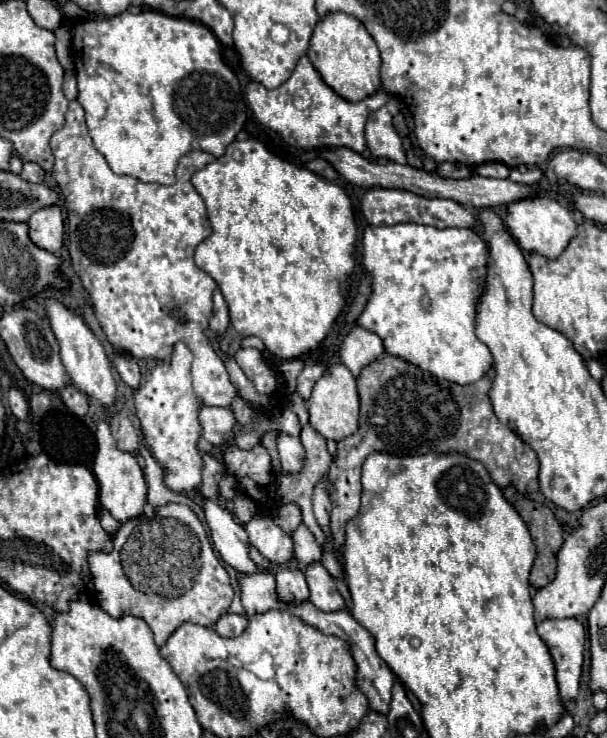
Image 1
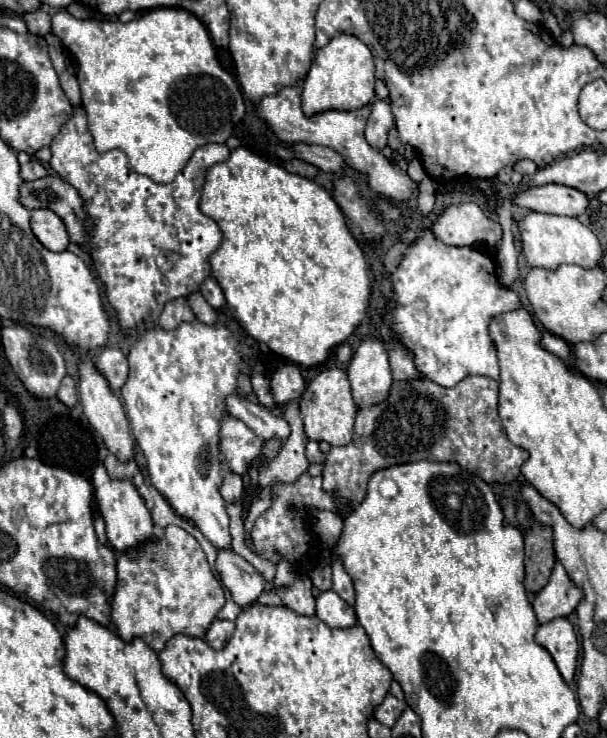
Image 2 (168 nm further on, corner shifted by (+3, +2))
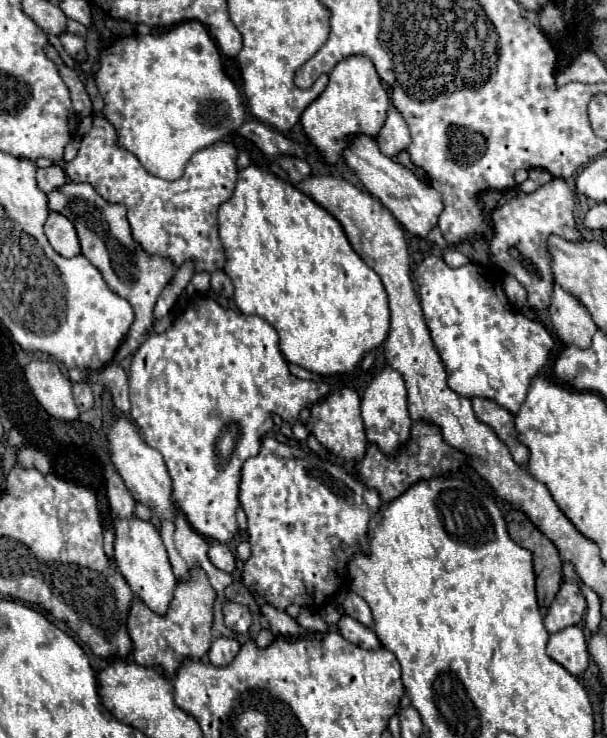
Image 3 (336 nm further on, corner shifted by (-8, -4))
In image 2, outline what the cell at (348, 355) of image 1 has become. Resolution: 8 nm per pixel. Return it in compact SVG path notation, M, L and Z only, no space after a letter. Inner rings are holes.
M363 340L349 362L347 374L355 404L359 408L381 404L389 396L389 388L393 384L383 342Z

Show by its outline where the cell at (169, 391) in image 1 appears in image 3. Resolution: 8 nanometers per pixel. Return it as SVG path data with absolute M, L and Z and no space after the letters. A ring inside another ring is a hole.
M200 296L194 298L186 310L172 322L172 326L162 332L162 334L154 334L150 336L140 348L138 352L132 356L132 366L130 366L130 420L140 428L140 434L144 438L144 442L152 448L156 448L166 462L166 468L170 472L172 478L172 498L178 504L178 508L182 510L182 514L186 516L186 520L190 522L190 526L200 532L204 538L212 538L218 540L222 544L230 542L236 534L238 534L238 522L236 522L236 508L238 508L238 484L240 484L240 468L244 464L244 460L252 458L258 454L260 448L260 438L272 430L272 416L270 414L280 414L280 418L284 418L290 426L294 426L298 422L298 412L306 406L312 406L314 402L318 402L320 398L324 398L328 394L328 384L324 382L314 382L314 380L298 380L296 376L290 374L288 370L288 362L284 360L280 348L278 348L278 334L276 330L264 322L258 316L246 316L228 308L222 308L212 296Z

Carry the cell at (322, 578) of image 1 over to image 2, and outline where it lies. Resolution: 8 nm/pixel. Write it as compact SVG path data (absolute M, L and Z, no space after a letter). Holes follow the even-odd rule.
M333 590L321 592L317 598L317 618L323 620L329 628L351 628L357 624L357 616L353 606L345 604L341 596L337 596Z

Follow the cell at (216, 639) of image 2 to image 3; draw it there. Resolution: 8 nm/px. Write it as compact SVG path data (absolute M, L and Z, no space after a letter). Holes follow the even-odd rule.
M216 636L210 652L208 652L208 660L216 666L226 666L234 660L234 656L238 654L240 644L234 638L226 638L226 636Z

